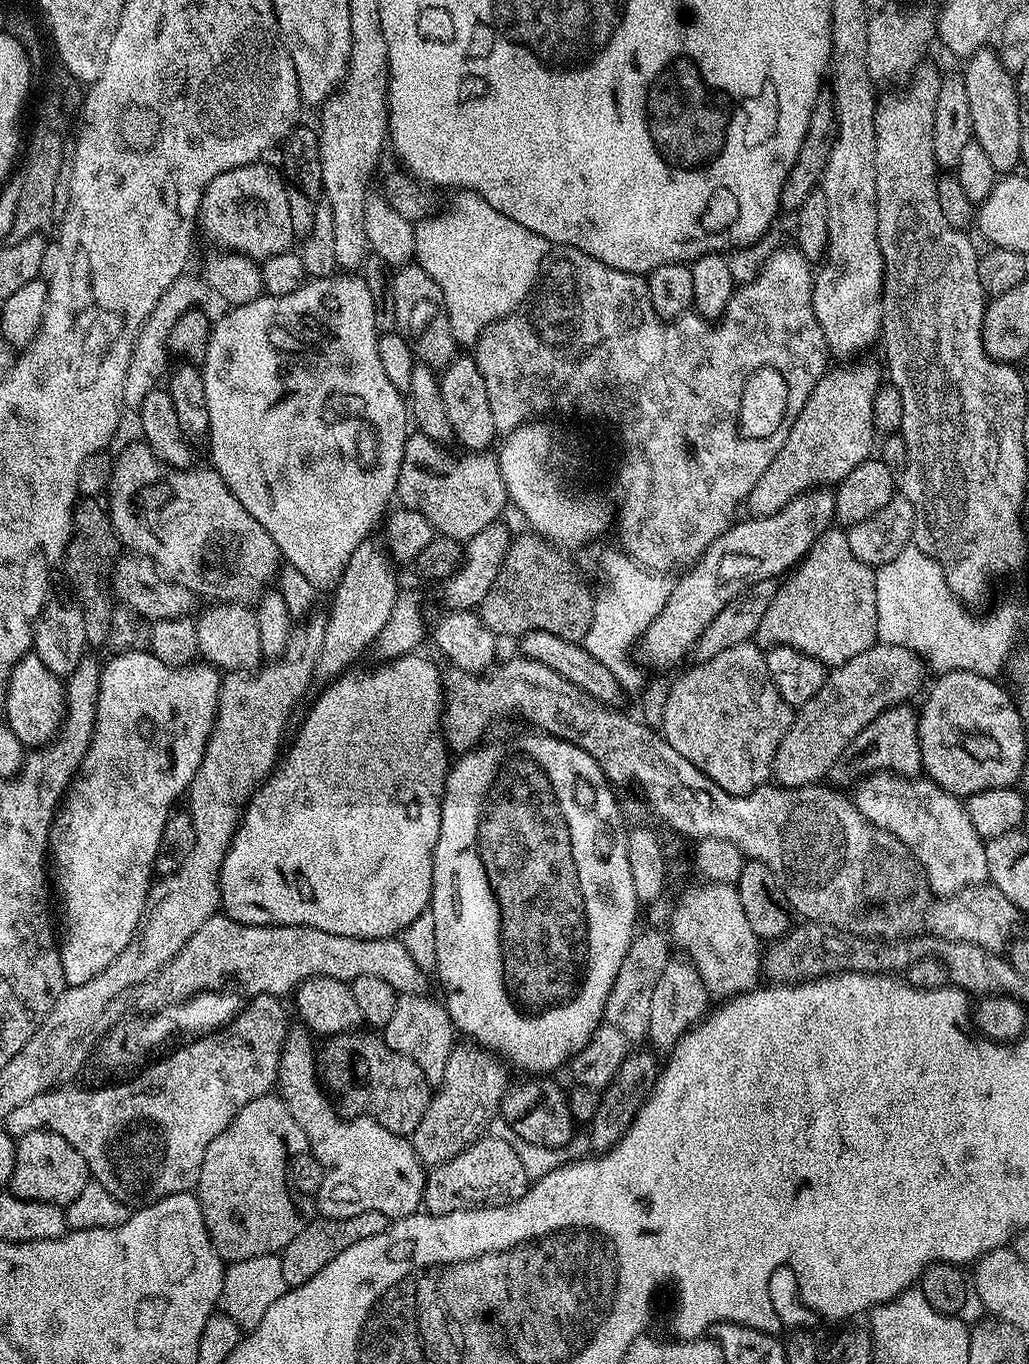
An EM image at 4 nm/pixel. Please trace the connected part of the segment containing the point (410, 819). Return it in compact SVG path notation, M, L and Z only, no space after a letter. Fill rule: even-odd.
M420 655L399 656L394 661L381 663L381 668L376 668L373 672L349 670L331 681L325 687L328 689L313 702L312 709L305 714L304 721L300 724L296 741L289 748L287 745L282 759L272 769L268 779L248 799L244 815L236 825L236 832L232 835L220 871L220 906L223 915L239 924L306 926L346 938L387 940L399 937L410 926L410 922L418 918L418 914L429 911L432 902L434 846L438 842L444 781L448 778L450 753L442 735L442 672Z

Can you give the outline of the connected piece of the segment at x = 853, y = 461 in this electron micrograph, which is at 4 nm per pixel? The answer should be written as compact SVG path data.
M864 362L845 363L837 372L829 371L816 383L812 396L790 430L787 442L782 450L778 450L774 462L766 466L766 474L754 482L754 490L750 490L746 508L752 511L749 513L753 517L781 512L791 500L813 488L840 484L854 466L873 455L878 433L874 430L872 407L876 389L882 383L882 372L872 364L860 363Z

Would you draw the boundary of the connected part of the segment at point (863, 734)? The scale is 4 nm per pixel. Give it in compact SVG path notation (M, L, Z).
M908 702L896 704L892 708L887 708L882 714L878 714L878 718L874 718L874 722L870 722L870 726L862 729L858 738L854 738L850 742L850 746L846 746L842 750L838 762L834 762L834 766L828 772L827 779L836 786L844 786L840 784L852 786L861 778L872 775L873 772L895 772L898 776L919 777L922 769L920 747L918 746L918 722L916 721L918 712L915 707L911 708L912 706Z

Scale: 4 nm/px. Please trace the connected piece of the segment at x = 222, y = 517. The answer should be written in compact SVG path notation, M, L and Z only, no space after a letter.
M143 442L128 444L120 453L115 453L106 507L121 545L151 558L168 579L186 586L193 597L209 596L207 599L212 602L251 605L273 587L282 567L282 557L274 538L250 518L246 506L234 498L217 472L208 466L175 468L163 464Z

